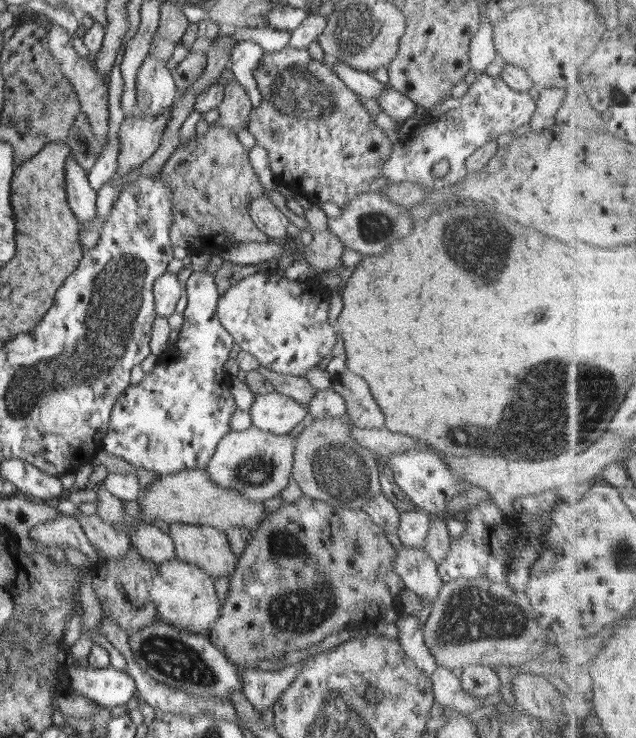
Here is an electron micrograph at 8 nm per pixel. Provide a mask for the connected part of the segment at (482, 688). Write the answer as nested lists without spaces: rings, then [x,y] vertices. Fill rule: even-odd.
[[[470,664],[464,668],[460,680],[464,692],[477,699],[484,699],[502,686],[494,666],[482,664]]]

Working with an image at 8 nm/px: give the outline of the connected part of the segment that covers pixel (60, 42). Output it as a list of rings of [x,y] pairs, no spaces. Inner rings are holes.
[[[44,16],[40,18],[43,23],[46,23],[46,27],[48,28],[48,48],[50,48],[50,52],[52,52],[53,58],[57,61],[57,66],[62,71],[62,74],[73,86],[80,103],[80,110],[88,115],[90,125],[92,125],[92,132],[103,146],[106,142],[106,133],[108,133],[109,123],[108,117],[110,117],[108,110],[109,88],[104,83],[103,79],[90,67],[89,61],[84,60],[74,49],[66,29]]]

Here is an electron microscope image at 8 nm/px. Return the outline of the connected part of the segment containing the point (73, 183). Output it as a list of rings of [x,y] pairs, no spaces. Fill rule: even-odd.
[[[74,152],[68,154],[66,159],[66,196],[68,204],[79,220],[79,225],[96,219],[96,195],[97,191],[92,190],[86,176],[86,171],[76,163]]]

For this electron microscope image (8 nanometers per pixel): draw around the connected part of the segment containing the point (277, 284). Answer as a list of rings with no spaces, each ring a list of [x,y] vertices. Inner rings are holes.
[[[280,270],[255,273],[241,278],[236,285],[220,293],[216,316],[234,342],[240,345],[242,351],[254,356],[260,366],[278,374],[305,378],[307,370],[317,366],[330,354],[337,339],[336,331],[328,321],[330,300],[322,296],[316,286],[312,286],[312,292],[308,290],[308,282],[303,282],[303,279],[291,281]]]

